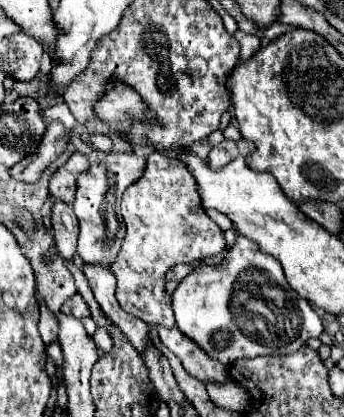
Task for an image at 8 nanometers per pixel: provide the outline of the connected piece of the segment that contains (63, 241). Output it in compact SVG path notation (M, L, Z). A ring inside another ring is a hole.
M54 201L52 205L52 231L54 231L54 243L58 253L64 259L72 259L76 253L76 235L78 235L78 223L72 207L62 201Z

